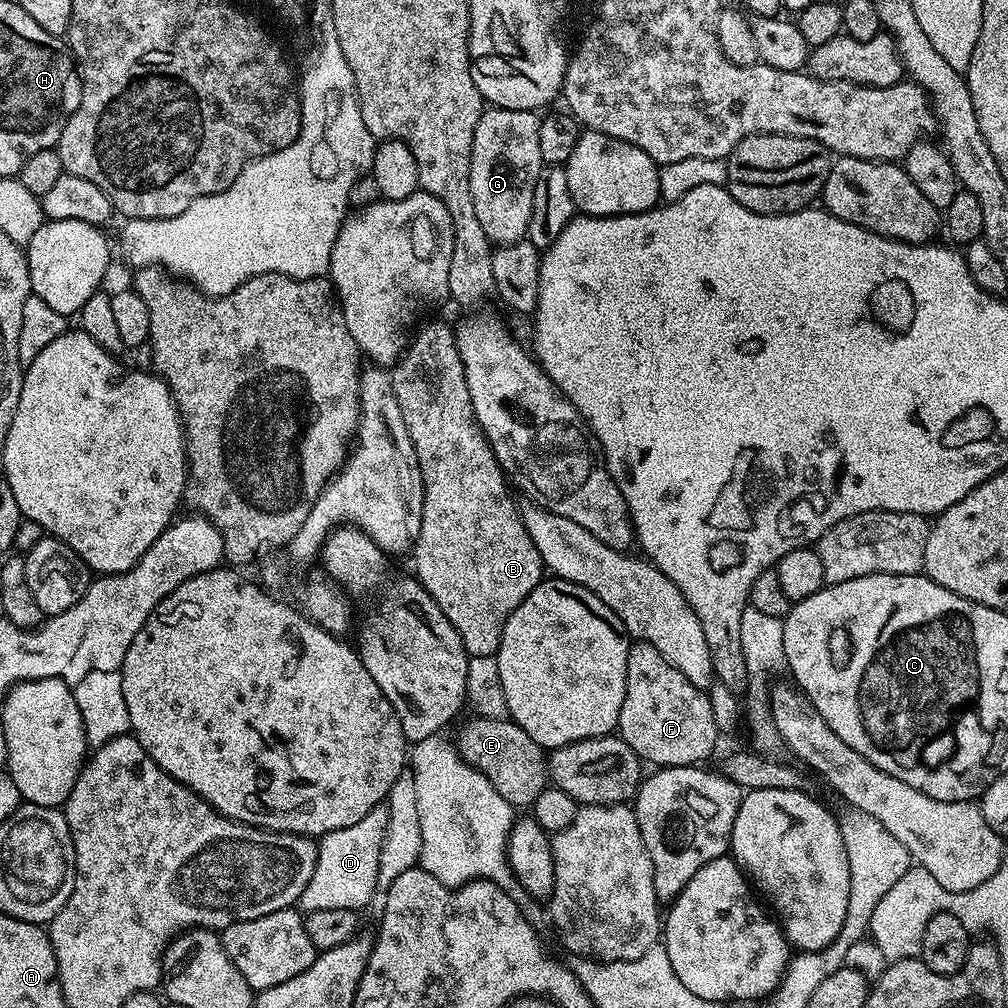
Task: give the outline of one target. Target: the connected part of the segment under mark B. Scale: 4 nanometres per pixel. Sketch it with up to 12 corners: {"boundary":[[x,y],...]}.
{"boundary":[[453,325],[391,369],[418,454],[415,579],[469,657],[545,579]]}

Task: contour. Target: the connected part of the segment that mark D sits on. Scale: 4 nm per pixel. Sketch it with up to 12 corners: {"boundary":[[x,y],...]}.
{"boundary":[[387,807],[319,837],[298,904],[364,910],[378,892]]}

